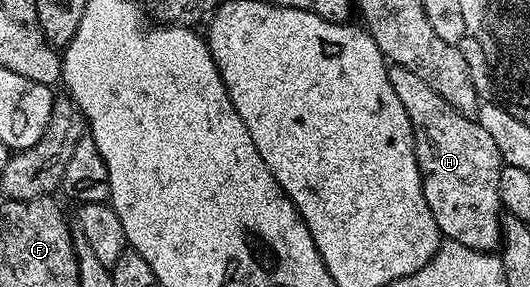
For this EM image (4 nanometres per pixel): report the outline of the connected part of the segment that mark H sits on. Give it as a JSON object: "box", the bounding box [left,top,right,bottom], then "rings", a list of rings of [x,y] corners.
{"box":[388,64,505,253],"rings":[[[392,64],[388,77],[410,118],[426,206],[430,206],[430,214],[434,214],[434,222],[438,222],[441,237],[462,242],[462,246],[470,246],[470,250],[495,253],[502,244],[498,178],[505,163],[494,138],[482,130],[479,119],[454,110],[454,106],[430,90],[418,74]]]}

